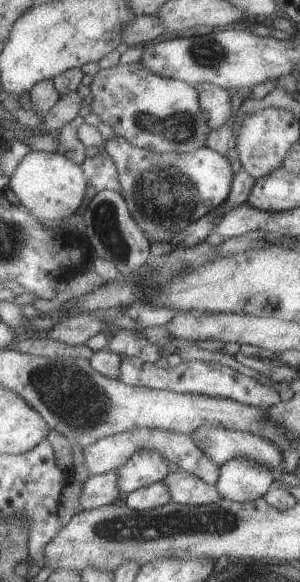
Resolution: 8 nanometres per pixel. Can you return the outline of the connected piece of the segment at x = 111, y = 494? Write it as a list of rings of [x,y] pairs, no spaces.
[[[111,471],[93,476],[85,483],[80,503],[84,510],[94,510],[122,502],[125,498],[126,496],[121,491],[121,475],[119,475],[119,471]]]

